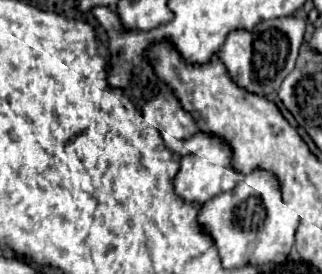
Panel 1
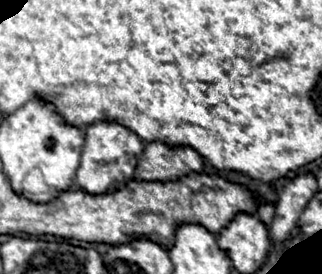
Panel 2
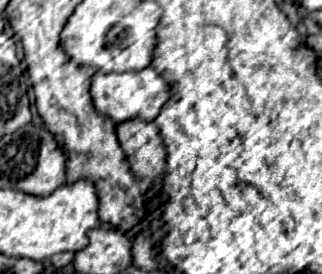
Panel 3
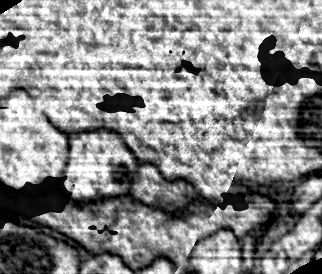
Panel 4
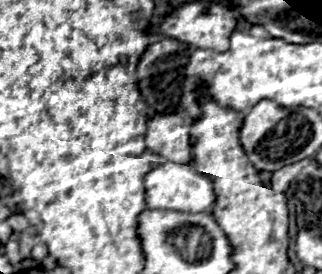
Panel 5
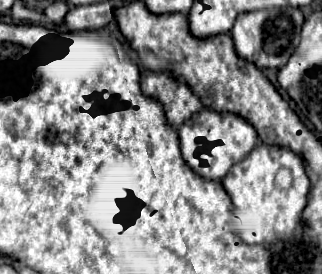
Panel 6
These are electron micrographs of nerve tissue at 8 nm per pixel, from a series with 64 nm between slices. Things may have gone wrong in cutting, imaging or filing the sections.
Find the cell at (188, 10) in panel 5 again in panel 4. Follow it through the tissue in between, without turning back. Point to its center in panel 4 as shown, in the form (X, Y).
(214, 260)

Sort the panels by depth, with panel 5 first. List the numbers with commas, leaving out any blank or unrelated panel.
5, 1, 3, 2, 6, 4

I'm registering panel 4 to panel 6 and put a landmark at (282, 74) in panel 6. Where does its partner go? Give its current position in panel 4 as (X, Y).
(69, 255)

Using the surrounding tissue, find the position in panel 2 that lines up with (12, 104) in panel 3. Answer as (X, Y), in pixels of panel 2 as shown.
(73, 261)

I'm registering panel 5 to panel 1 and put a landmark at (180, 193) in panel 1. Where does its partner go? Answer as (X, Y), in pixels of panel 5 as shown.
(153, 188)

